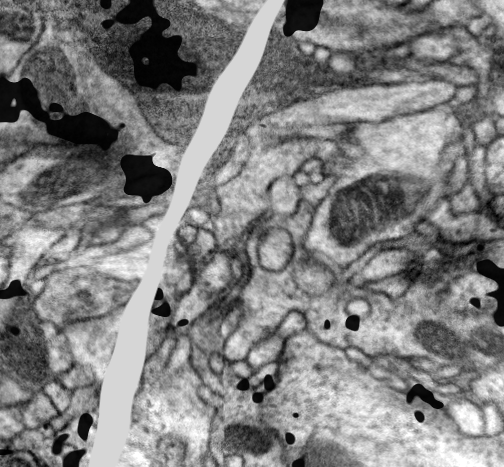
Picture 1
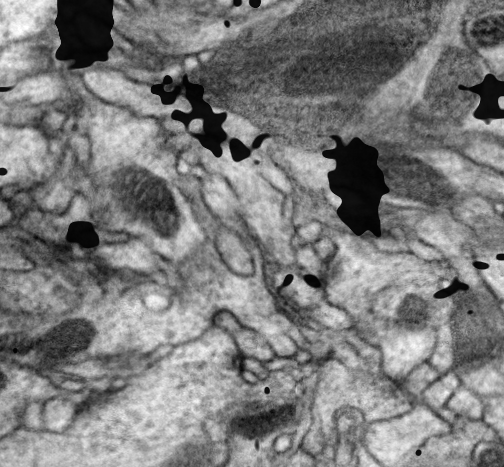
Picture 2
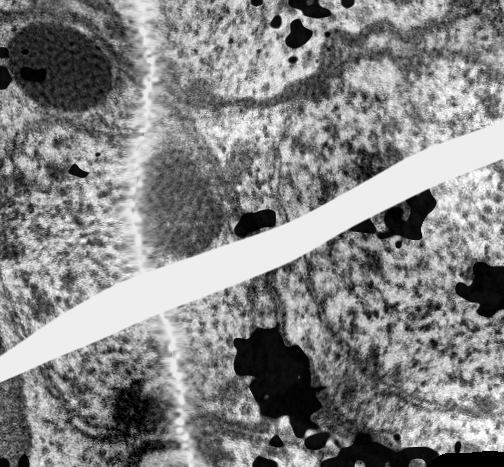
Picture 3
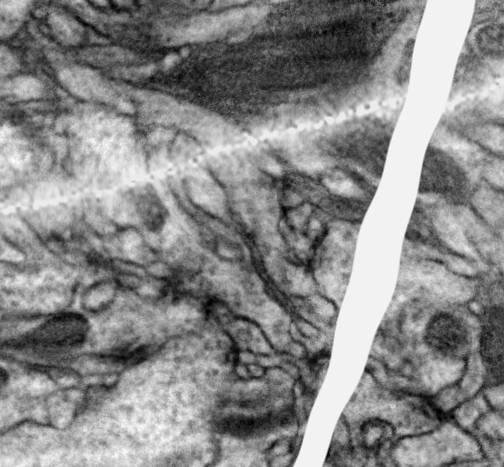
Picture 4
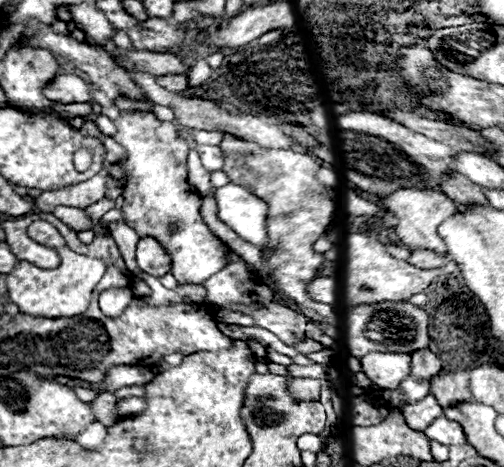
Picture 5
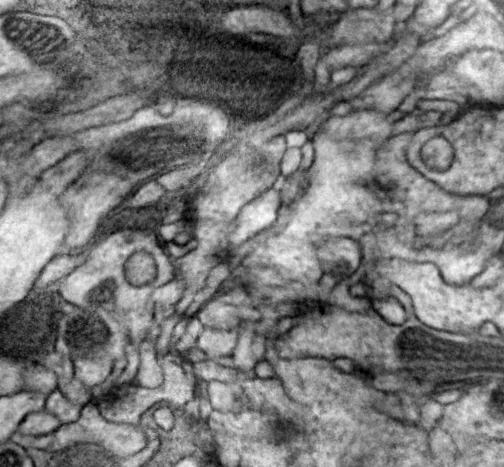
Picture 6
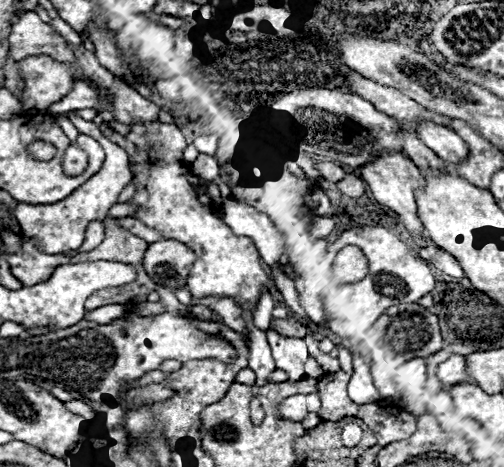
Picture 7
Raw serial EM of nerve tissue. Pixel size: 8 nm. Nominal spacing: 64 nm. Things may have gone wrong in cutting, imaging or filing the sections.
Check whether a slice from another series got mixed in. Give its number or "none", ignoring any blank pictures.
3

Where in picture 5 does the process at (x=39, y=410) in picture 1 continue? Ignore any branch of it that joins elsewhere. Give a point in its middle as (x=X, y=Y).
(x=448, y=433)

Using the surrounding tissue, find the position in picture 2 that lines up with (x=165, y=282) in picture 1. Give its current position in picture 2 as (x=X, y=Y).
(x=355, y=292)

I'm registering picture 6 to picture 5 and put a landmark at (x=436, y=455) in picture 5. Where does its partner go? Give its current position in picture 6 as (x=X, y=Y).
(x=50, y=444)

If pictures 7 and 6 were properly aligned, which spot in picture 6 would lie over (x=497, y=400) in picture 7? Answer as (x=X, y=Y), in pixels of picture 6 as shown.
(x=4, y=402)

